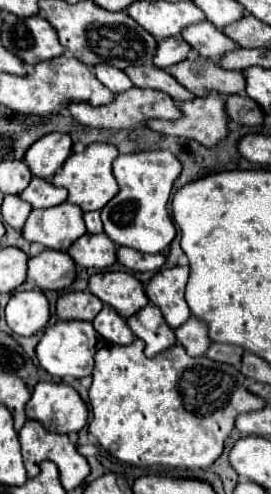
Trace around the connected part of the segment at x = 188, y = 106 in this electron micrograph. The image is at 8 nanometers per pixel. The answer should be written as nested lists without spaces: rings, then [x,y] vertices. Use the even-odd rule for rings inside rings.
[[[209,92],[203,98],[193,98],[179,104],[181,118],[177,120],[149,120],[147,128],[169,134],[169,136],[183,136],[203,146],[211,148],[219,140],[227,136],[227,114],[225,102],[219,98],[217,92]]]

